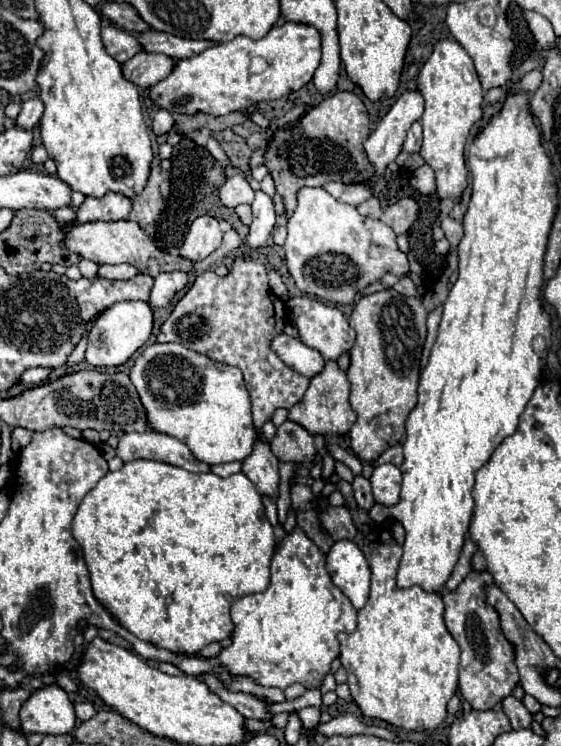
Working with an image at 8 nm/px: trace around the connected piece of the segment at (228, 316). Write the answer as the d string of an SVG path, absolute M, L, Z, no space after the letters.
M236 258L228 276L204 272L194 280L162 324L158 342L178 342L216 362L238 366L250 394L254 426L262 428L276 408L292 408L308 388L308 378L290 370L270 348L270 340L282 332L284 320L286 306L270 290L266 268L256 260Z

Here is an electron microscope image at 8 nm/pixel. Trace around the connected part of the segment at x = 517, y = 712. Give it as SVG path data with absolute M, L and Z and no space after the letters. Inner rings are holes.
M506 696L502 698L502 710L504 714L508 716L510 724L514 730L520 730L520 728L530 728L530 722L532 722L532 714L526 710L526 706L516 700L514 696Z

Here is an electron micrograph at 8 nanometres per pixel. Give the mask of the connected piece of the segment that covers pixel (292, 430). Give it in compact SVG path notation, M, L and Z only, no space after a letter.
M286 420L282 426L278 426L272 448L278 460L284 462L312 462L316 458L312 434L292 420Z

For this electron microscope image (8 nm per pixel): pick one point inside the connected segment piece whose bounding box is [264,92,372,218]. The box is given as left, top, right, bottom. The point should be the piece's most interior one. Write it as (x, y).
(330, 147)

